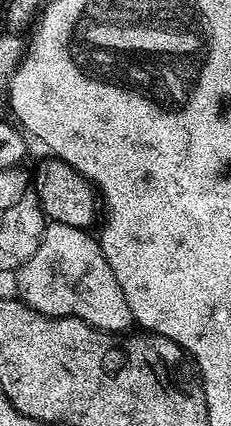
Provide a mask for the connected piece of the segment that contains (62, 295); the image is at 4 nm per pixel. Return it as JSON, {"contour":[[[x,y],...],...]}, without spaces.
{"contour":[[[49,222],[39,248],[16,271],[18,297],[40,314],[53,318],[79,318],[92,326],[97,310],[89,314],[93,298],[85,298],[81,290],[89,286],[89,282],[85,282],[85,274],[93,278],[93,266],[89,266],[89,262],[93,262],[93,258],[101,258],[103,252],[100,241],[89,233],[84,227]]]}

